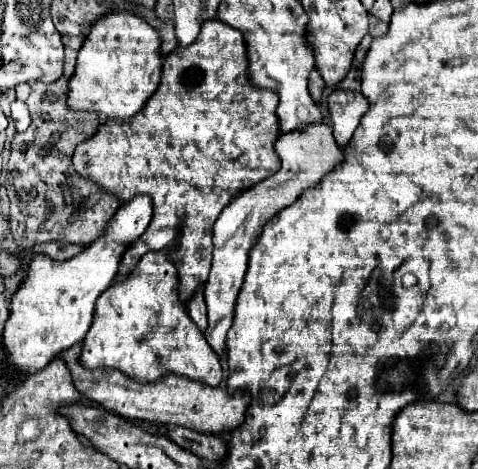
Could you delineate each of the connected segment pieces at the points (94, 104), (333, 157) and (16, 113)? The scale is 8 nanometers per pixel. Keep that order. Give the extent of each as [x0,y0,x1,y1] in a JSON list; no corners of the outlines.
[[68,13,162,119],[204,123,344,357],[10,101,30,133]]

